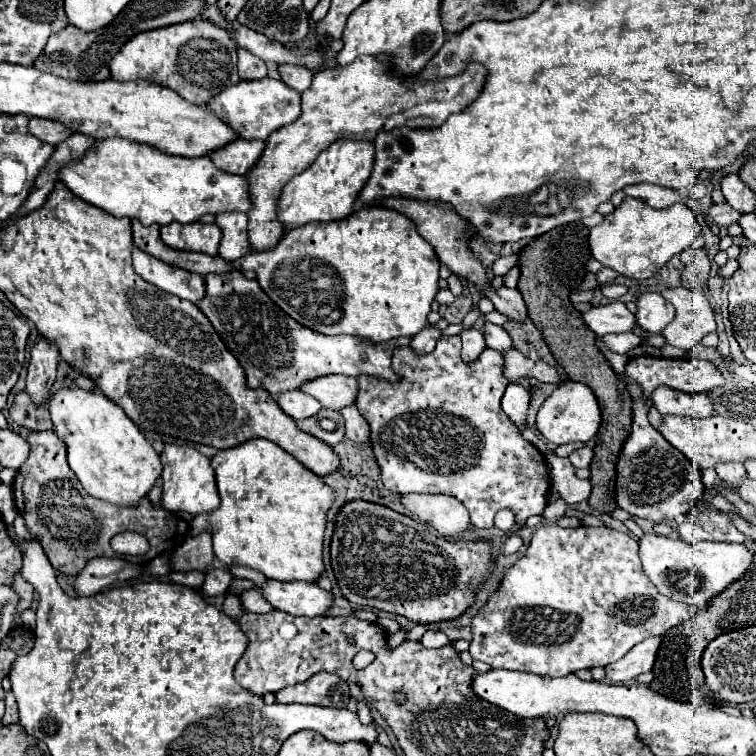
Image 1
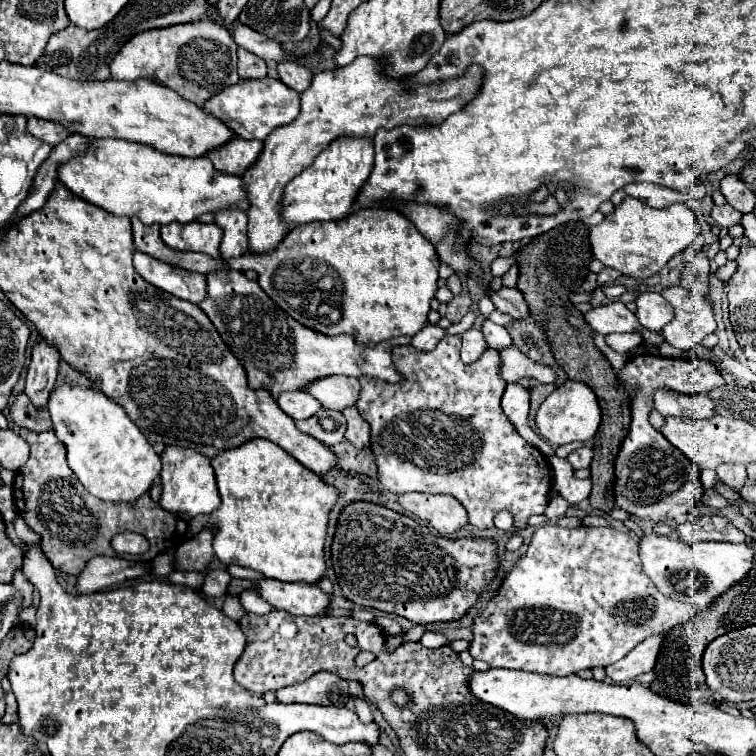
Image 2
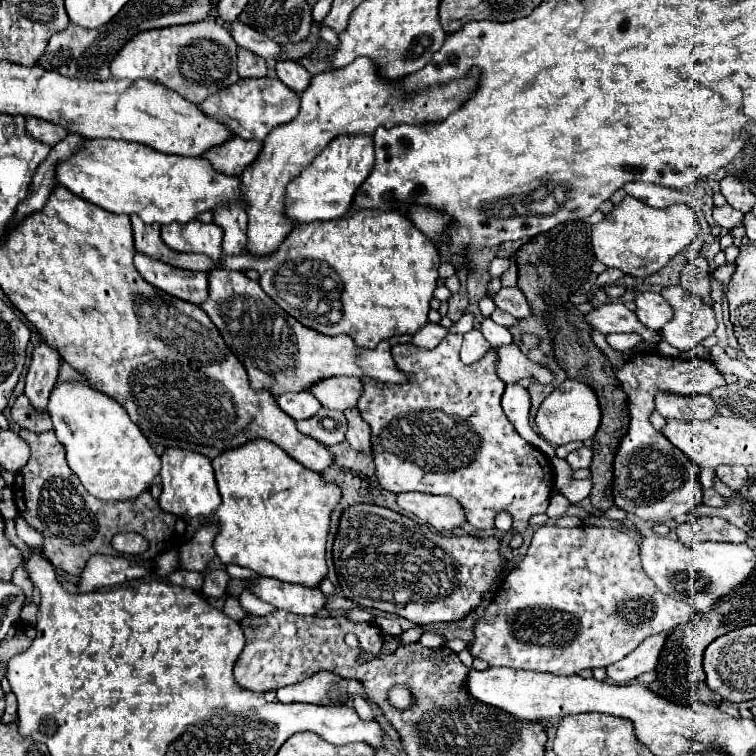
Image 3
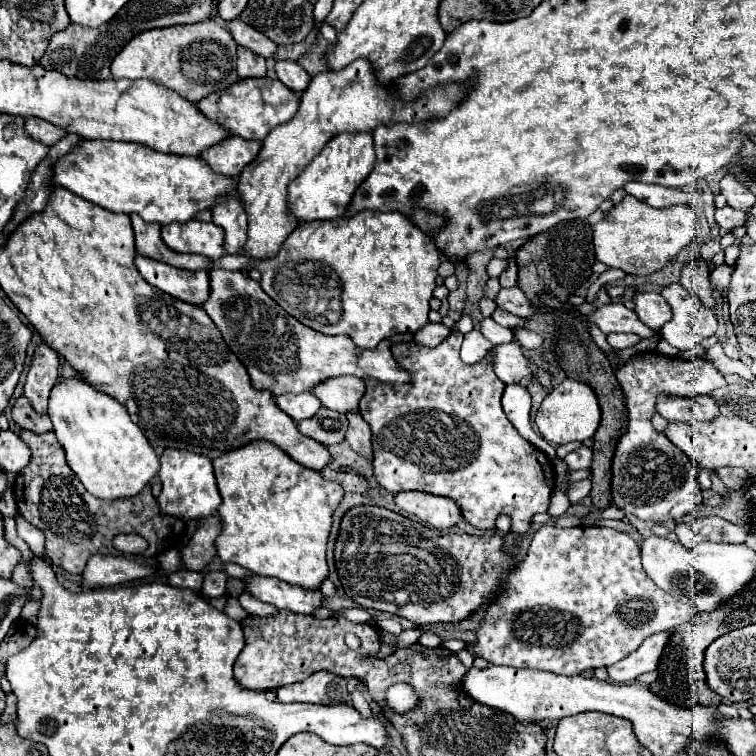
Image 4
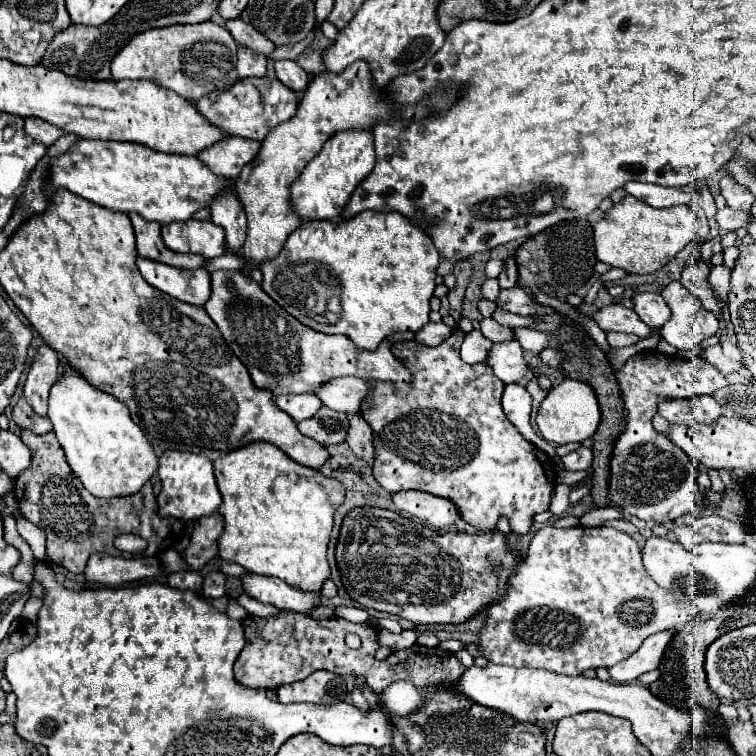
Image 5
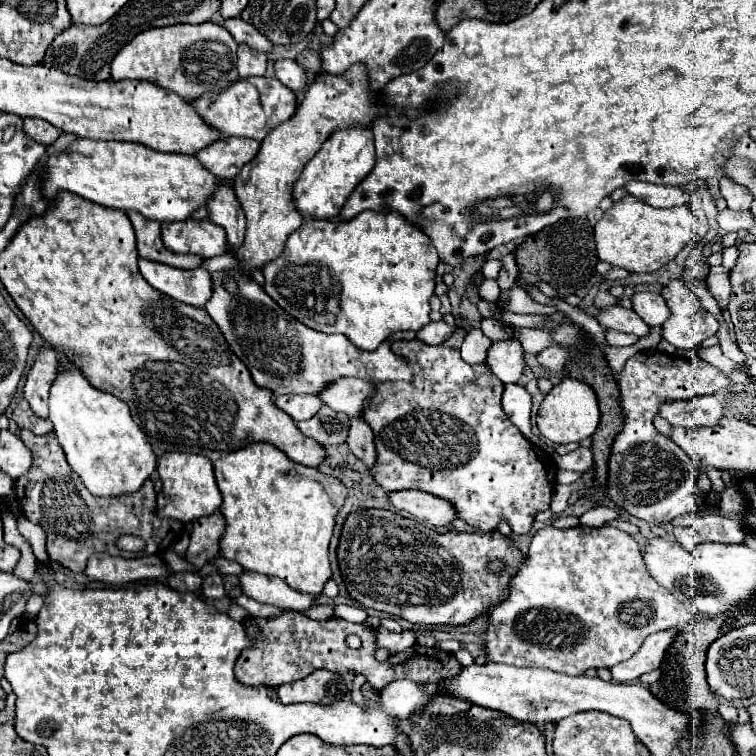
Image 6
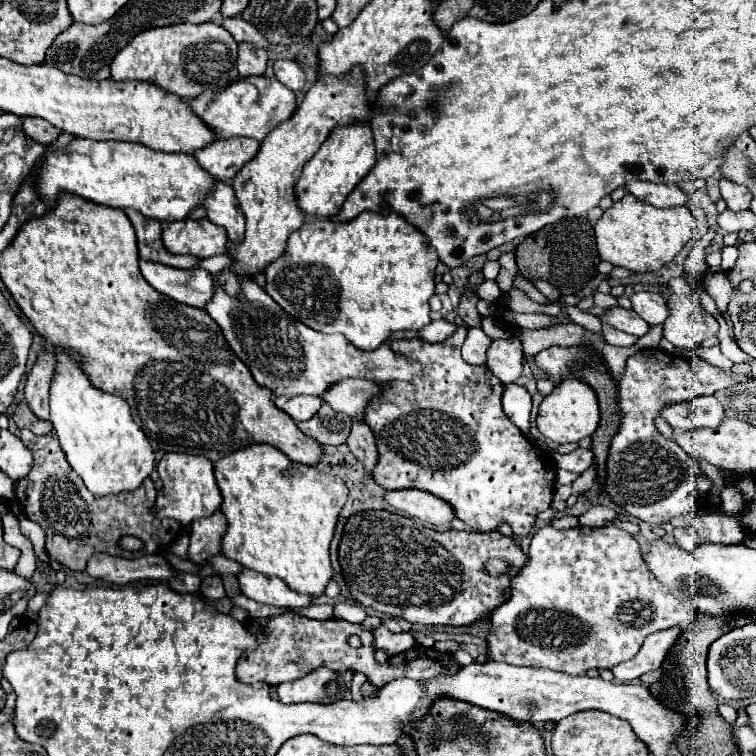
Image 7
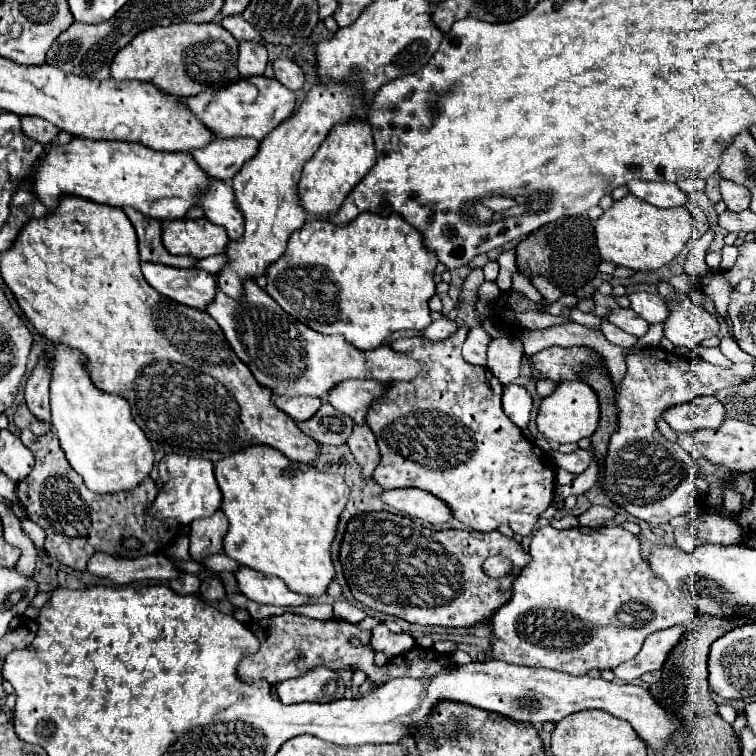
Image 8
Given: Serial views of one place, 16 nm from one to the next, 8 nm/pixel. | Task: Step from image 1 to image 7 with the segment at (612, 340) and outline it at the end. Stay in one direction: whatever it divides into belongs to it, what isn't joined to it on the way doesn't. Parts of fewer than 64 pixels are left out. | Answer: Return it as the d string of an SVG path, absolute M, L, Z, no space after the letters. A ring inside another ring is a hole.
M610 330L610 340L608 340L612 346L632 346L638 342L638 336L632 336L632 334L624 334L620 330Z

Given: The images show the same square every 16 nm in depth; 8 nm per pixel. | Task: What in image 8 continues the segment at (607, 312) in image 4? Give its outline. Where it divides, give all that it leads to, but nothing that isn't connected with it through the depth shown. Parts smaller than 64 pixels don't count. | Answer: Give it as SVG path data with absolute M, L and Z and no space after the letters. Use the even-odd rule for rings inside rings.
M614 308L608 312L606 318L602 318L604 322L610 322L614 324L616 328L628 332L628 334L634 334L634 336L644 336L648 332L648 322L644 318L640 318L636 312L632 310L626 310L626 308Z

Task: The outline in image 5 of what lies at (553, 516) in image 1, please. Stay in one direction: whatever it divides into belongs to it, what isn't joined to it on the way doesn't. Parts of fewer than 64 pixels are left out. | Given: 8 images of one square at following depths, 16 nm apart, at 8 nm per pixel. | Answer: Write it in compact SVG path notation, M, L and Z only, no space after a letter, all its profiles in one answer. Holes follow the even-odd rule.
M557 484L555 486L549 506L549 511L552 512L554 516L561 516L569 507L569 493L572 486L574 486L574 484Z

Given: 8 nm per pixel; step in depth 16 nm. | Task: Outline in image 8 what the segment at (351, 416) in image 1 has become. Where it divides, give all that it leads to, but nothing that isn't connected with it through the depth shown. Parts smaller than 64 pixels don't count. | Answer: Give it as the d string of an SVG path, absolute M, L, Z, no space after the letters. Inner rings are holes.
M354 424L352 428L352 436L346 442L356 458L356 462L362 466L362 472L366 478L372 476L380 454L378 454L378 446L376 446L376 438L372 434L372 430L366 424Z

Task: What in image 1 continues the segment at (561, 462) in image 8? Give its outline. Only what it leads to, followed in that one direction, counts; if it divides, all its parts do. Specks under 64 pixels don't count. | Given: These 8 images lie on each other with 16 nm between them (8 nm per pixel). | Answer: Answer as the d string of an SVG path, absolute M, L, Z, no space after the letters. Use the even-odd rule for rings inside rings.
M584 446L584 448L576 450L576 452L572 452L568 458L570 458L570 462L572 462L574 468L588 468L590 462L592 462L592 458L594 458L594 452Z

